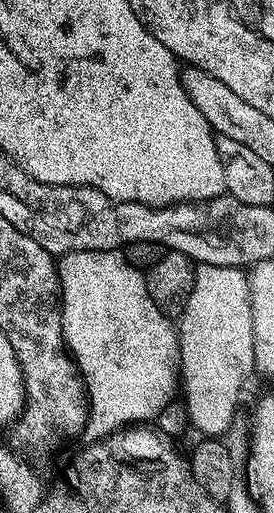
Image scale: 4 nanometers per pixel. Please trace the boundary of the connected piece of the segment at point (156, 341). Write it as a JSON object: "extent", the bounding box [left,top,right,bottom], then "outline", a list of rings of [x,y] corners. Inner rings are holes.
{"extent":[56,250,180,441],"outline":[[[84,250],[83,252],[67,252],[56,259],[57,279],[61,281],[61,327],[65,337],[65,345],[73,361],[76,362],[81,377],[85,379],[85,392],[89,400],[89,416],[86,418],[86,425],[83,431],[88,441],[97,441],[112,434],[117,429],[122,429],[130,424],[152,423],[167,408],[170,402],[174,401],[179,390],[179,363],[180,344],[178,342],[178,327],[170,315],[163,313],[157,307],[155,300],[147,292],[145,274],[135,269],[128,262],[121,250]]]}

